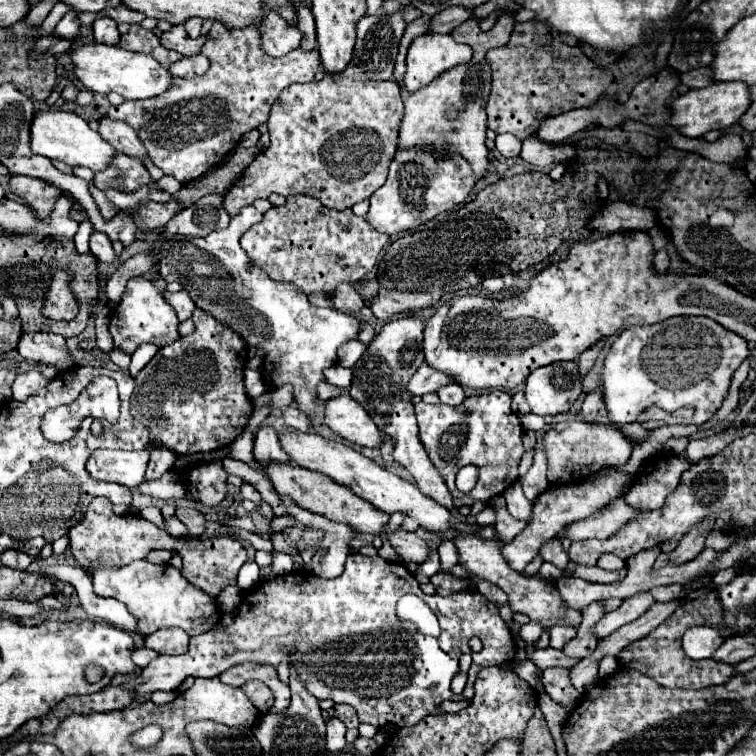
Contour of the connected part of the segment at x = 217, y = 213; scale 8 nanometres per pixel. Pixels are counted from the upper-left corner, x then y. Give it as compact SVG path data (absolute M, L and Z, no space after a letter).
M210 194L196 204L184 208L166 224L168 236L206 236L212 230L222 230L230 224L230 216L222 208L222 196Z

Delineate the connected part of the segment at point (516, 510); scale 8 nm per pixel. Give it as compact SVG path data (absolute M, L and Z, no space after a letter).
M514 482L512 486L506 488L504 492L504 498L506 498L506 508L508 512L518 518L518 520L524 520L524 522L530 522L532 518L532 502L526 500L524 492L522 492L522 486L518 482Z

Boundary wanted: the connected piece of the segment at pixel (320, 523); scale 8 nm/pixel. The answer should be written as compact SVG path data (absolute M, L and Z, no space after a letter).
M300 506L286 508L298 522L306 526L316 526L324 532L324 544L314 554L312 562L308 564L308 570L322 578L336 578L344 570L346 562L346 550L348 542L356 536L356 530L350 524L344 522L332 522L326 516L312 514Z

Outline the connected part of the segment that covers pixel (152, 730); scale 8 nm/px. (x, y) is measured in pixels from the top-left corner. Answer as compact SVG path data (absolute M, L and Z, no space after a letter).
M152 724L135 732L128 738L128 742L136 748L152 748L162 740L162 728Z

